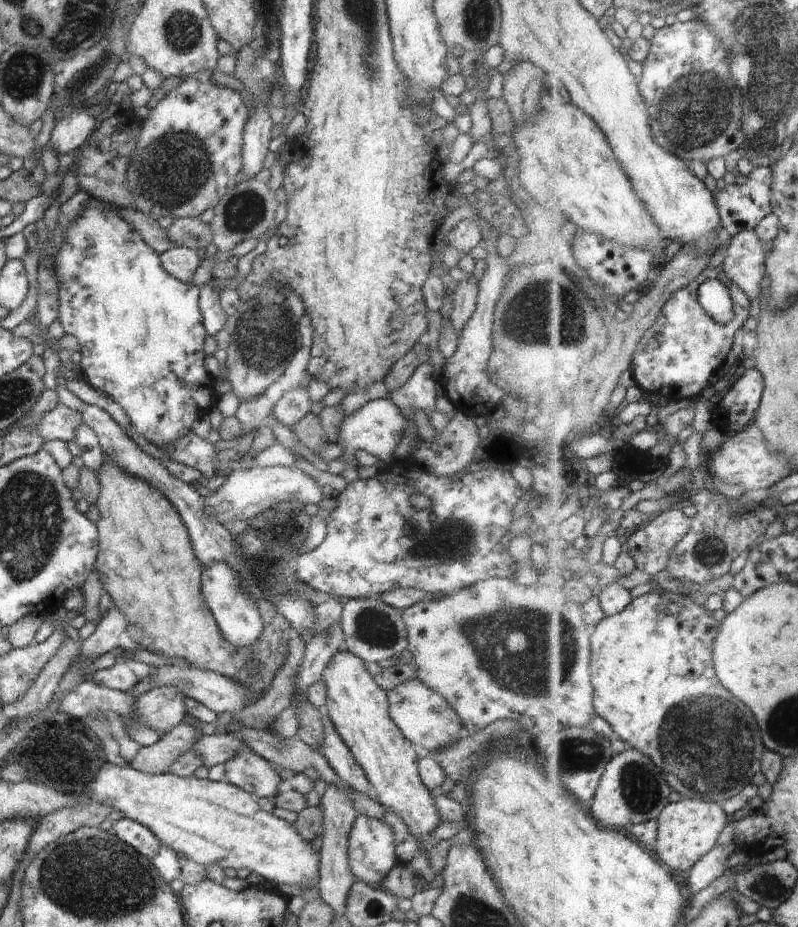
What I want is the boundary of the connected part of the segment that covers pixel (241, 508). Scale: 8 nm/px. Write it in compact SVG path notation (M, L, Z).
M256 466L250 470L234 470L230 473L226 482L220 486L212 496L204 497L204 512L214 516L224 525L224 522L244 520L260 517L270 506L276 506L278 502L296 500L302 504L318 505L324 498L323 488L312 476L305 474L297 467L272 466L261 468Z

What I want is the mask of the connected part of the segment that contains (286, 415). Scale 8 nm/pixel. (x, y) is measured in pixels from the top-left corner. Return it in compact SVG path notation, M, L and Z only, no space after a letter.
M298 386L284 393L284 396L274 403L273 416L278 424L292 429L306 414L311 413L312 401L307 388Z

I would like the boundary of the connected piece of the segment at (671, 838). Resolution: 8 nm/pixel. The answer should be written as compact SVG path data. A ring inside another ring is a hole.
M683 798L680 802L671 803L659 819L659 838L656 853L670 869L691 871L696 864L707 857L718 844L722 832L729 825L728 814L722 804L713 801L698 800L698 798Z

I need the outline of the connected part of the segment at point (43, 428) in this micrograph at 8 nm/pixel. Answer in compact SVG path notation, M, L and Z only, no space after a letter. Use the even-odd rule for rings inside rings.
M63 404L46 412L38 425L38 435L44 441L62 440L67 443L76 438L76 428L83 422L78 411L71 410Z

